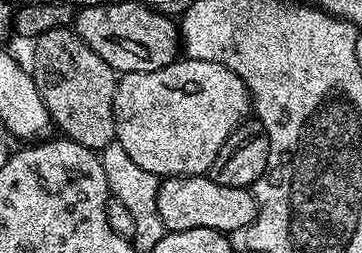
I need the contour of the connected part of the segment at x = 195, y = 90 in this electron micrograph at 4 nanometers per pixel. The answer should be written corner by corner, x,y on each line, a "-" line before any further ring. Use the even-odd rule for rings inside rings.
177,58
172,63
167,64
165,68
150,70
149,72
126,72
117,79
116,93
114,94
115,143
120,144
122,150
126,150
126,154
130,154
130,158
134,158
134,162
138,162
138,166
142,166
142,170
150,170
150,174
154,174
155,176
161,178
167,178
169,176
203,176
207,173
209,166
214,162
214,158
218,158
218,150
222,150
226,138
230,138
232,131
239,124
244,123
249,112
250,97
248,95
248,88
238,78
238,74
234,74
234,70
226,70
226,66
222,66
218,62

